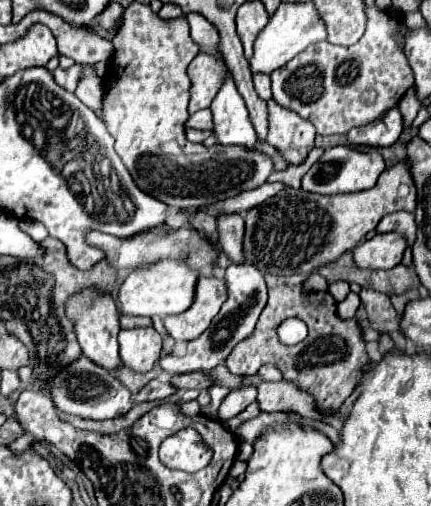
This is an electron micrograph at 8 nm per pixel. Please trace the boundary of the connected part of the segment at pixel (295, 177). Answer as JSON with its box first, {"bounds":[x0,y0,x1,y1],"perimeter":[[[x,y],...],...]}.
{"bounds":[269,148,323,188],"perimeter":[[[313,148],[307,160],[303,160],[299,166],[287,166],[285,170],[275,170],[269,180],[271,182],[285,182],[291,188],[301,188],[301,178],[307,174],[307,170],[313,166],[313,162],[323,154],[321,148]]]}

